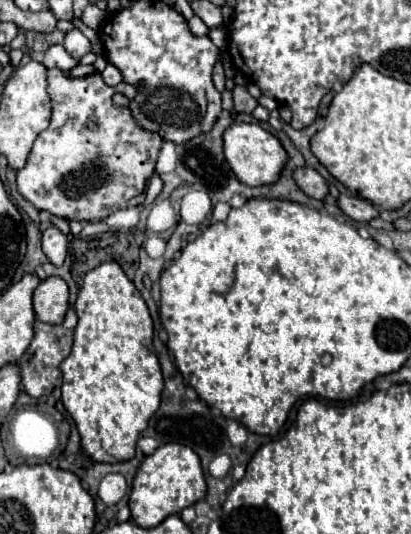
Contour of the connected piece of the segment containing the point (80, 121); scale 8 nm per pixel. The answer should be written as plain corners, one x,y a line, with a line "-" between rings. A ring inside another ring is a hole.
49,70
49,94
53,100
53,116
47,130
43,130
33,150
27,158
27,164
17,170
17,190
23,198
27,198
37,210
47,210
53,216
65,220
101,220
111,216
113,212
127,208
129,200
145,190
145,182
155,172
155,162
159,148
163,144
159,134
151,134
135,124
129,108
113,106
113,94
121,92
129,100
135,96
137,88
129,84
117,84
115,88
107,86
99,72
85,78
69,78
61,70
-
103,168
107,172
107,182
99,182
97,176

